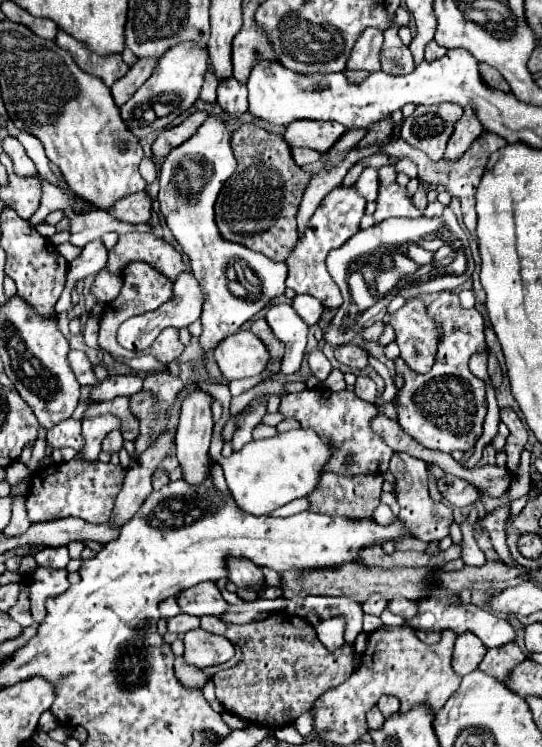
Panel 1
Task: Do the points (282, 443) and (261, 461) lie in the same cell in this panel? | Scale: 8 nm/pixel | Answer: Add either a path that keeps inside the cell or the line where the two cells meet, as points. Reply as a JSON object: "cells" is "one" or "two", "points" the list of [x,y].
{"cells":"one","points":[[271,451]]}

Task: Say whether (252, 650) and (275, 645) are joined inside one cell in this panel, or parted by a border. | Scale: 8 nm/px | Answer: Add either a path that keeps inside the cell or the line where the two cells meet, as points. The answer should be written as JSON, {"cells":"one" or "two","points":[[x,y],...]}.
{"cells":"one","points":[[264,652]]}

